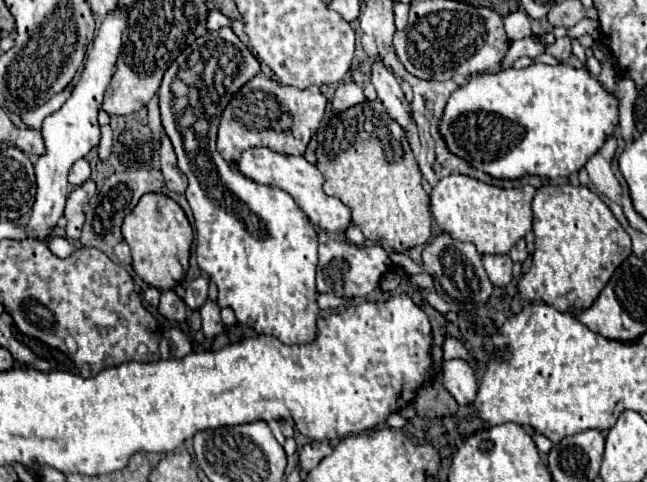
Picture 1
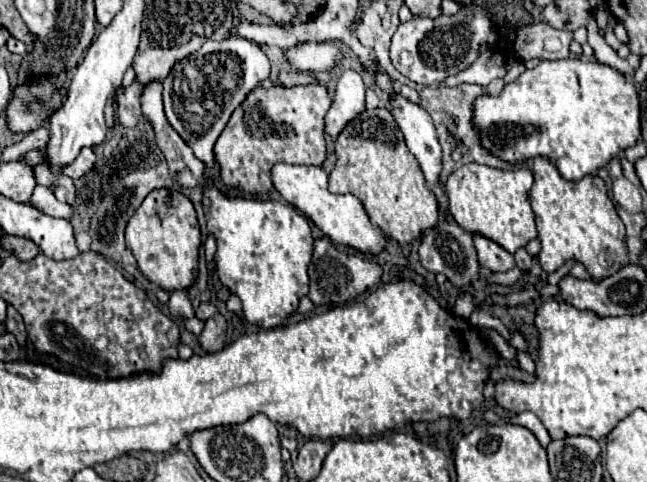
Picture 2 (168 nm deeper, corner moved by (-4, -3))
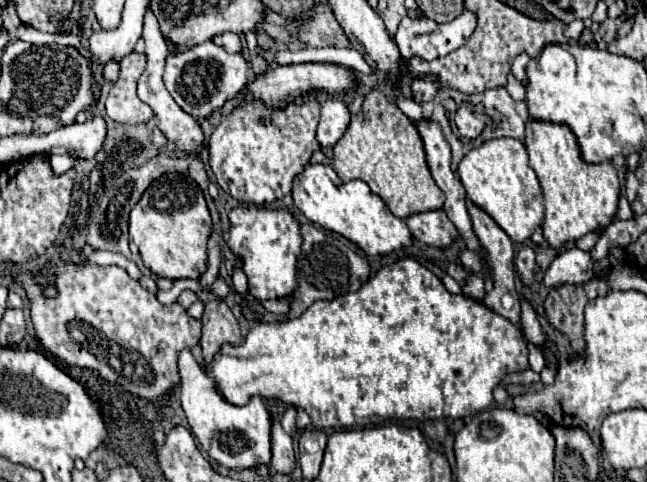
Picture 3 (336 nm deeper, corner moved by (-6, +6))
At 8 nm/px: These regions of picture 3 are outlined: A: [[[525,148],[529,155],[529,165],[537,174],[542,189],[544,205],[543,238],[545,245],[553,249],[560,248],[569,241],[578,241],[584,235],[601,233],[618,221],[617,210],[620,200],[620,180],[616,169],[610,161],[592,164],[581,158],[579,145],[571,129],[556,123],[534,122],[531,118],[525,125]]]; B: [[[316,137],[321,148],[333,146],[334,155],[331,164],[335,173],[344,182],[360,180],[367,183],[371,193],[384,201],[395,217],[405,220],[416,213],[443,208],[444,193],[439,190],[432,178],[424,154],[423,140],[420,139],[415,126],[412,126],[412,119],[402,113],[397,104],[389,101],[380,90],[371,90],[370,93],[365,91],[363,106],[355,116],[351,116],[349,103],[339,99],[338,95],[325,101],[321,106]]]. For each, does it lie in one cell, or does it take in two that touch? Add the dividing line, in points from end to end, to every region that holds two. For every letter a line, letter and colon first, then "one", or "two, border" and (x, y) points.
A: one
B: two, border (352, 116), (346, 129), (334, 143), (334, 146)

